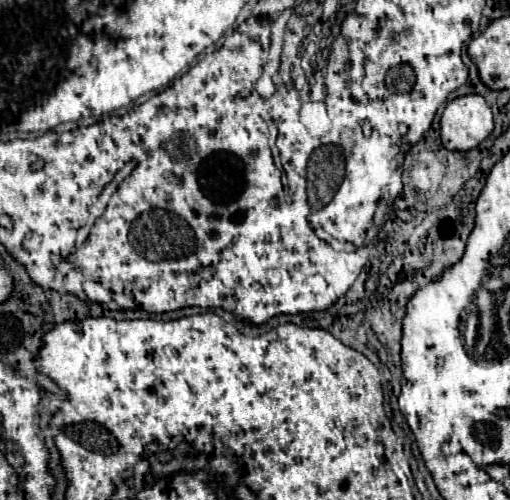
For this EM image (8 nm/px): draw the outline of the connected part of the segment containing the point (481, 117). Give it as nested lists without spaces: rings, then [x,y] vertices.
[[[459,96],[447,102],[441,116],[441,142],[447,150],[471,150],[493,130],[493,114],[483,96]]]

